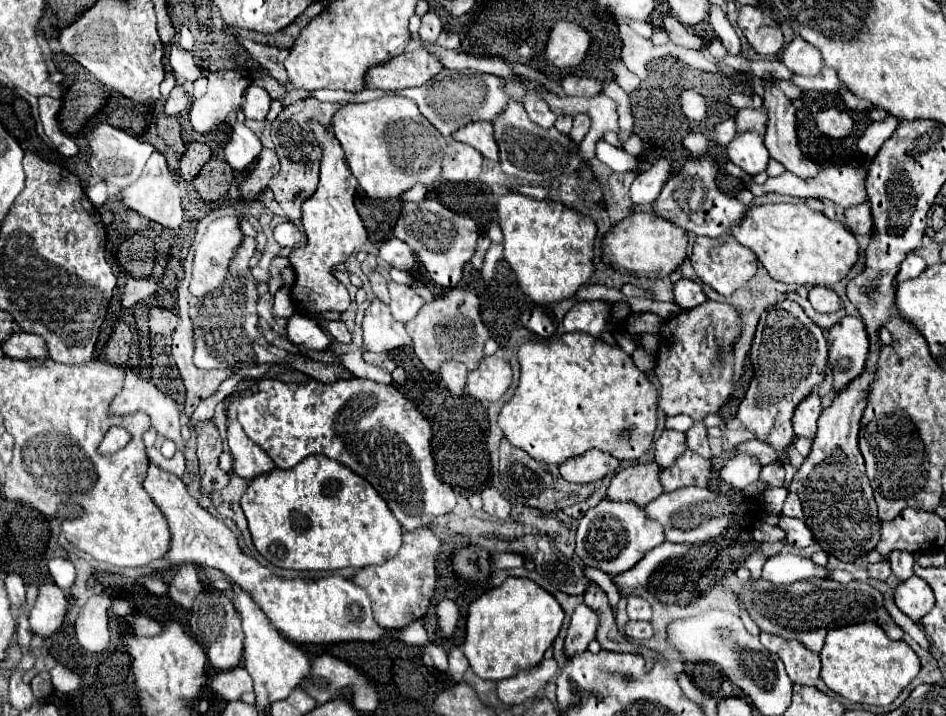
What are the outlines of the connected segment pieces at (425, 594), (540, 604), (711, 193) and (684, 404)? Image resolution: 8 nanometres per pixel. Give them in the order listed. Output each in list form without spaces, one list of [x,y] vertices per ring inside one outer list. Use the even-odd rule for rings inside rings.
[[[419,529],[413,533],[403,533],[403,545],[399,553],[383,565],[365,567],[355,573],[353,581],[367,591],[371,597],[371,607],[375,613],[375,621],[385,629],[401,629],[407,623],[421,619],[433,597],[437,585],[435,563],[441,553],[441,539],[431,529]]]
[[[507,577],[501,587],[483,593],[469,605],[463,653],[481,679],[501,681],[513,677],[541,663],[543,653],[559,635],[563,619],[565,611],[551,593],[531,579]]]
[[[703,155],[697,159],[687,159],[683,169],[677,175],[673,175],[671,181],[665,183],[659,199],[655,199],[655,203],[651,205],[653,211],[695,235],[719,237],[727,233],[731,223],[739,223],[743,219],[747,207],[718,188],[716,176],[719,171],[719,160],[715,157]]]
[[[705,301],[699,307],[681,311],[667,319],[659,333],[661,347],[655,363],[655,375],[661,383],[659,407],[667,415],[685,413],[695,421],[693,429],[687,431],[687,447],[703,459],[711,459],[711,449],[707,443],[707,429],[701,425],[701,419],[709,413],[717,413],[733,389],[733,355],[725,355],[725,361],[717,363],[717,353],[719,349],[733,351],[731,345],[739,337],[739,331],[739,317],[733,305]]]

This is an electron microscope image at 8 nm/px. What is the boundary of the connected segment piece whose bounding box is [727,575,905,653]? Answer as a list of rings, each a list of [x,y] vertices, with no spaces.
[[[735,575],[727,577],[727,585],[733,591],[743,595],[743,603],[751,615],[751,619],[761,627],[761,631],[781,635],[785,639],[797,639],[811,651],[819,653],[825,641],[825,633],[829,629],[839,629],[843,625],[871,621],[885,629],[891,639],[903,639],[903,629],[891,619],[885,609],[883,595],[869,583],[849,581],[837,583],[831,579],[803,579],[793,585],[771,585],[763,579],[757,583],[741,583]]]

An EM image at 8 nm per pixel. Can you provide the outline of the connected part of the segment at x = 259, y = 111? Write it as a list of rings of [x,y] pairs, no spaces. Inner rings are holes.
[[[249,85],[245,89],[245,99],[243,99],[243,113],[247,119],[253,121],[265,121],[267,113],[269,113],[269,105],[271,105],[271,97],[263,87],[257,85]]]

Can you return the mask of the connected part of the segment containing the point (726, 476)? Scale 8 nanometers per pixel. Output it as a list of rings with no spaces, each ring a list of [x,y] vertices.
[[[737,455],[737,457],[731,457],[725,463],[719,477],[723,481],[729,481],[733,485],[733,489],[745,489],[745,487],[749,487],[751,483],[757,481],[759,469],[761,469],[761,465],[753,457]]]

